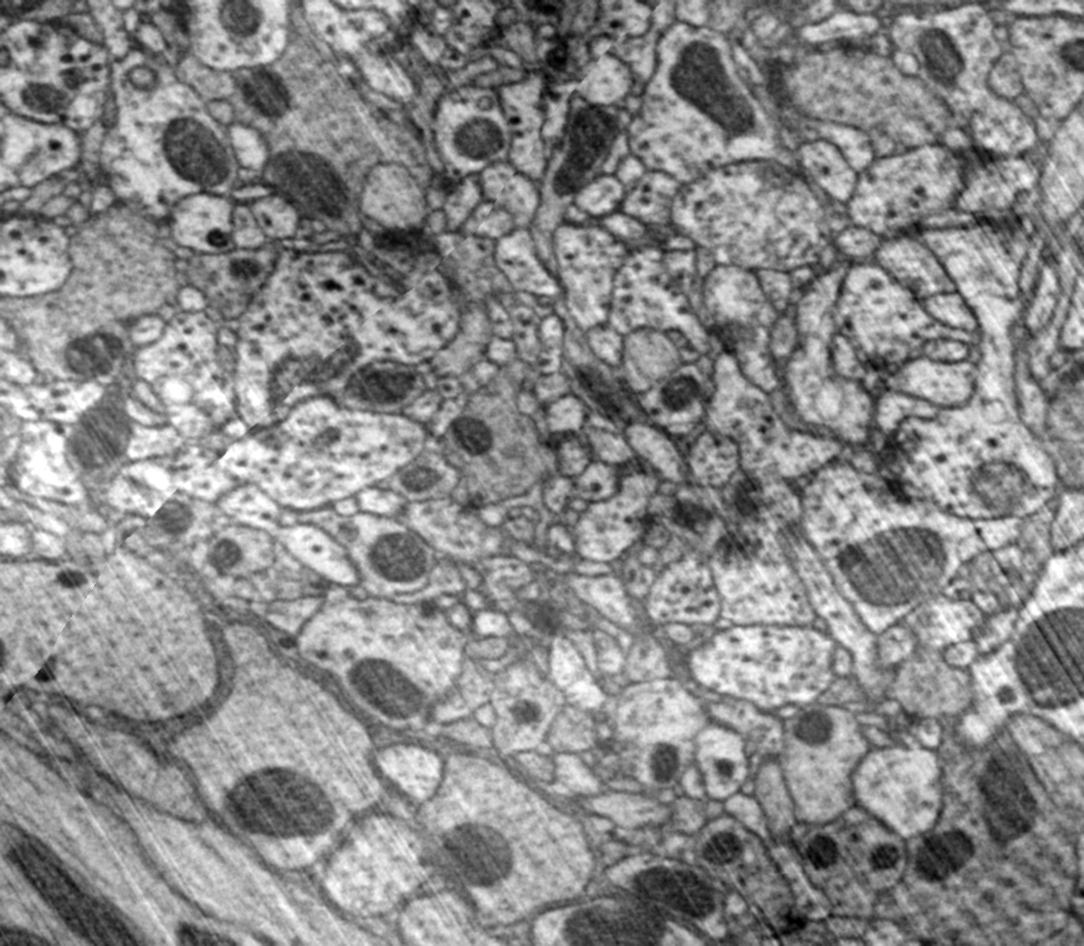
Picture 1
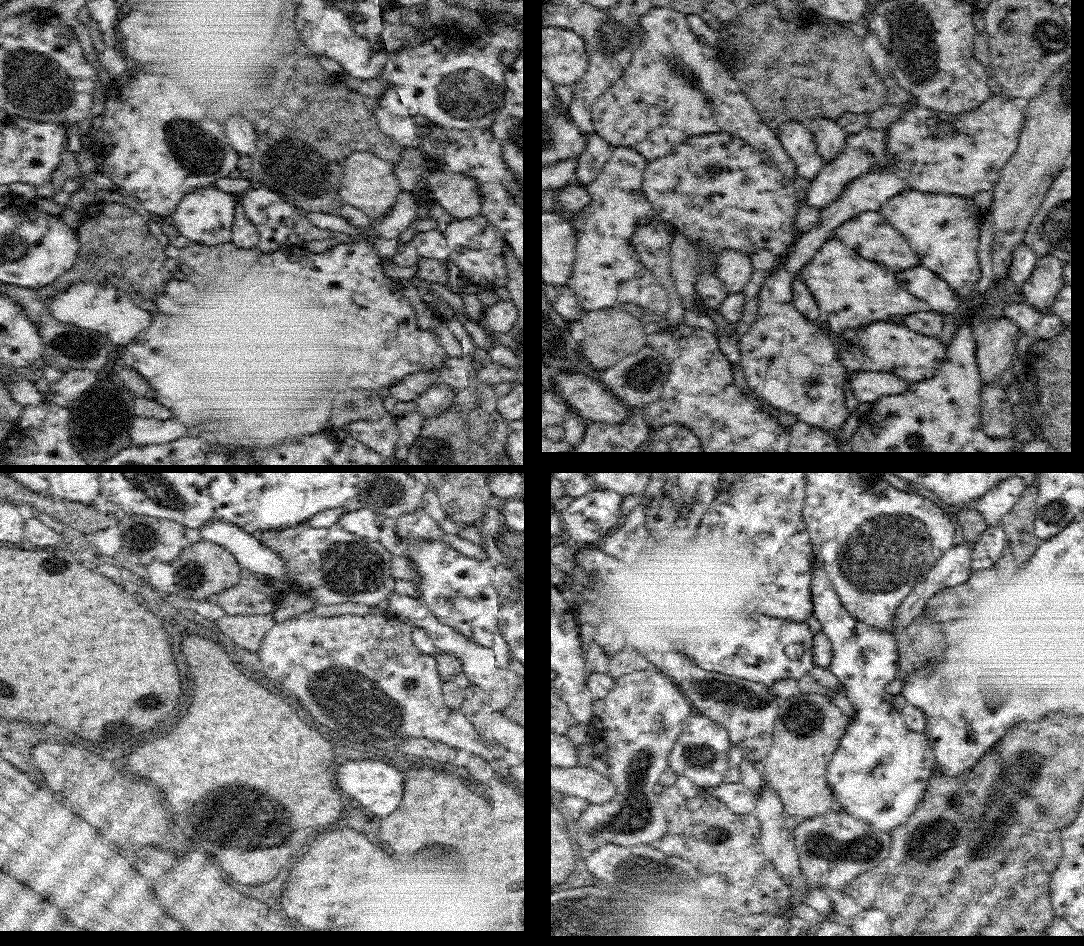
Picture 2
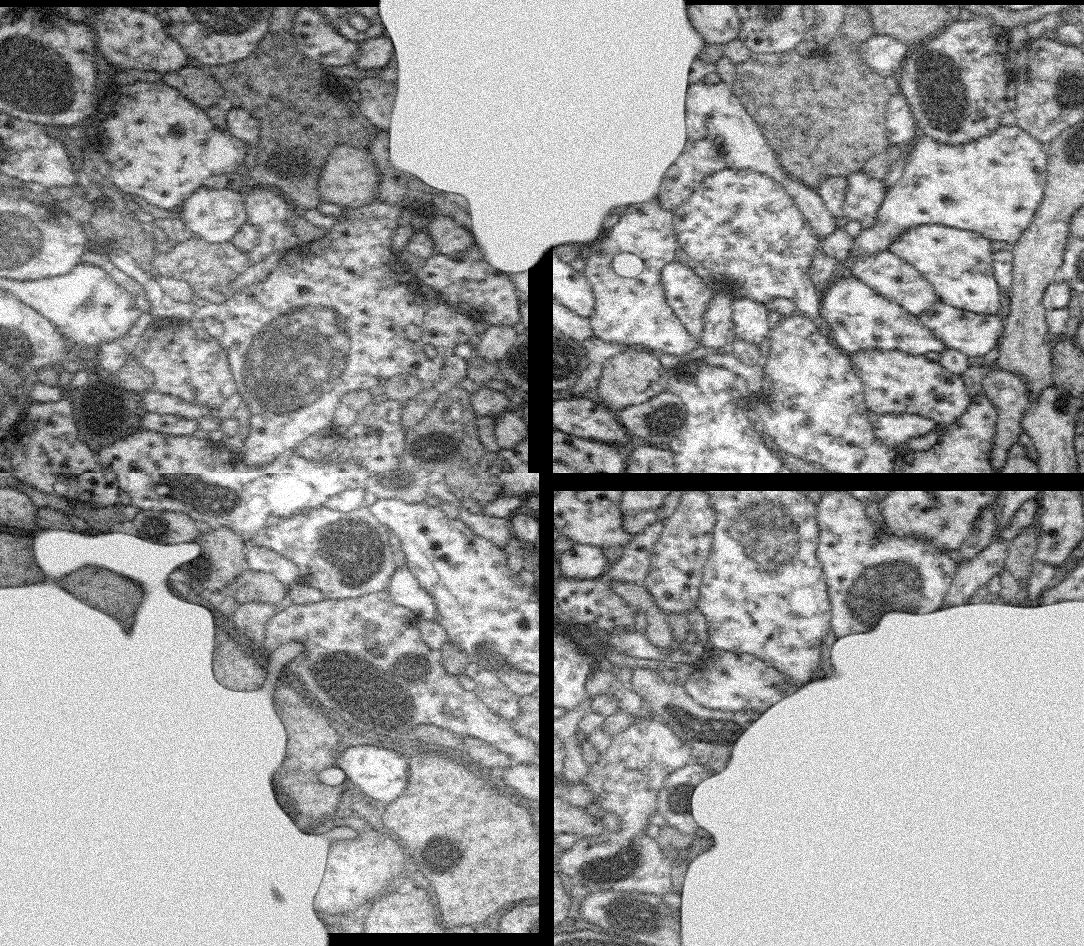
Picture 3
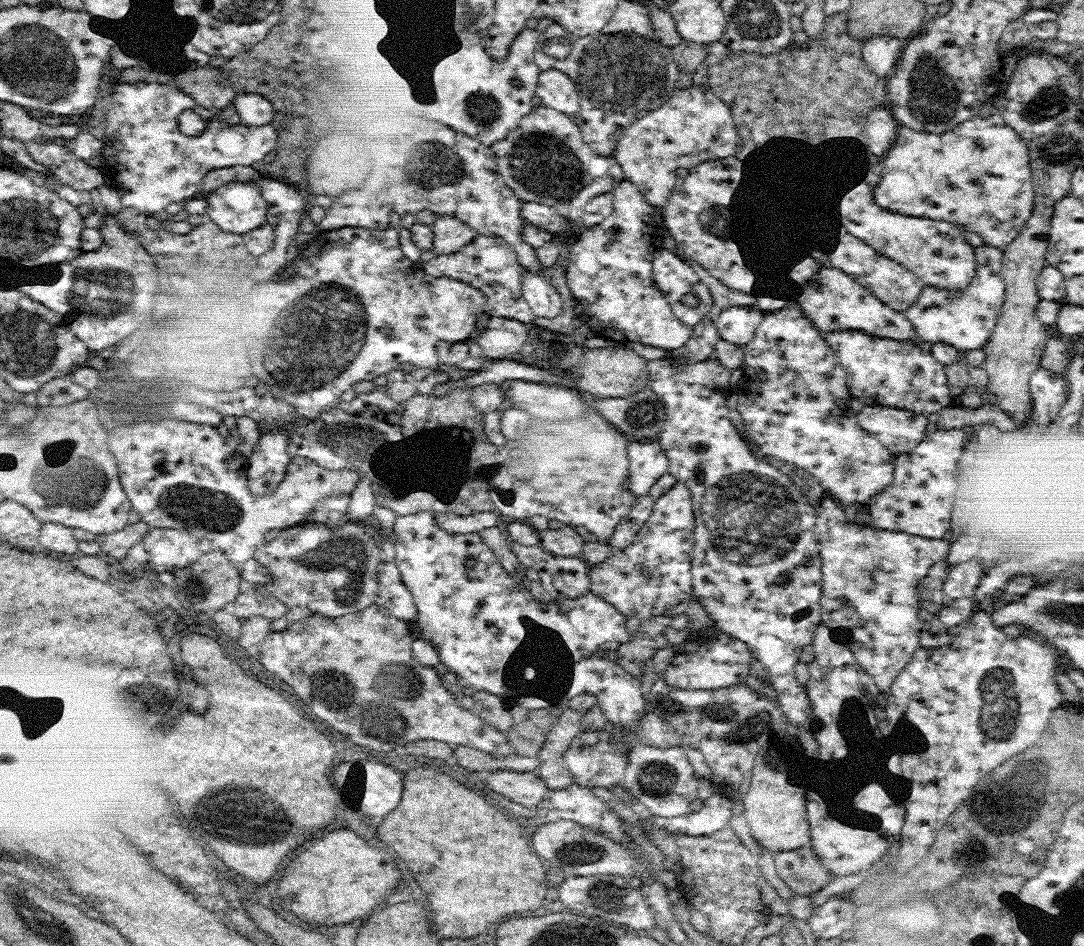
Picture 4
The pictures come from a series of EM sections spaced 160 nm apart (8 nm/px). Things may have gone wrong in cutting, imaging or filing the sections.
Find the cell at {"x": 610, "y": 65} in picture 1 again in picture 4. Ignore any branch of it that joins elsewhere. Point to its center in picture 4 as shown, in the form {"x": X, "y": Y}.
{"x": 556, "y": 89}

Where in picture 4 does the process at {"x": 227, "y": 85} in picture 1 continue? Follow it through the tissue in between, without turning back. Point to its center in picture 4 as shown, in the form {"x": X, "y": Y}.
{"x": 206, "y": 85}

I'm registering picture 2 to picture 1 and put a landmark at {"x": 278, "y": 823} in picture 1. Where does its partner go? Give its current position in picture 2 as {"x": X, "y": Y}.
{"x": 247, "y": 837}

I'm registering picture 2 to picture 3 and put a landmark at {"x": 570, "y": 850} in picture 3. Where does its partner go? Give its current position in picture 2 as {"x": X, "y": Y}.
{"x": 565, "y": 807}

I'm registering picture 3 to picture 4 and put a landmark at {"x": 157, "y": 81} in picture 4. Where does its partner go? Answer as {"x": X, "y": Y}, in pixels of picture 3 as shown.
{"x": 142, "y": 87}

